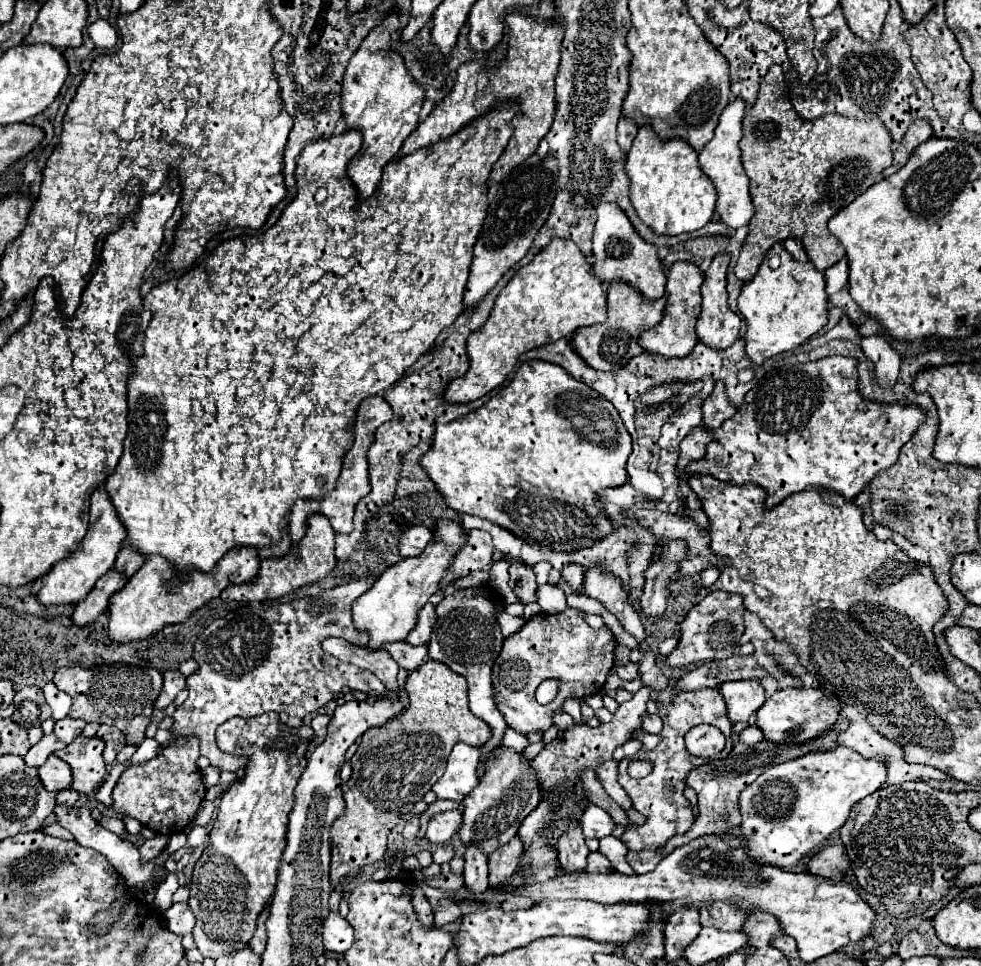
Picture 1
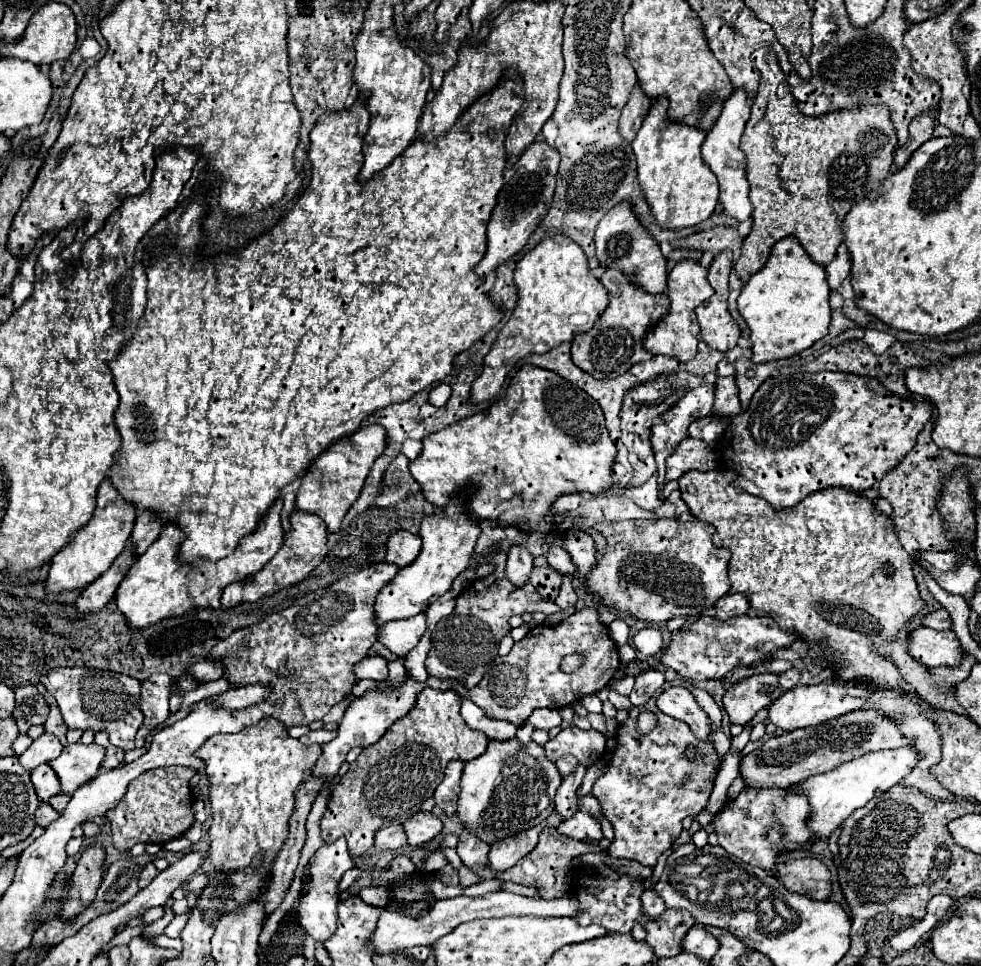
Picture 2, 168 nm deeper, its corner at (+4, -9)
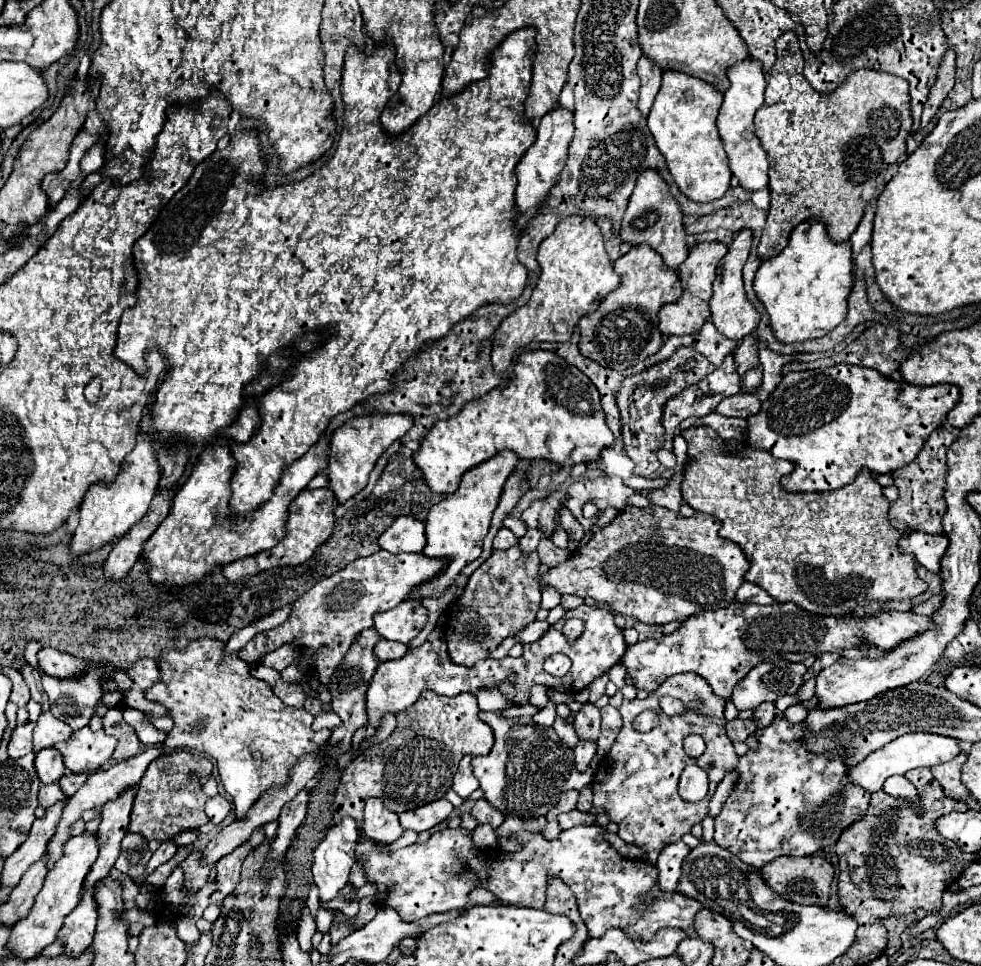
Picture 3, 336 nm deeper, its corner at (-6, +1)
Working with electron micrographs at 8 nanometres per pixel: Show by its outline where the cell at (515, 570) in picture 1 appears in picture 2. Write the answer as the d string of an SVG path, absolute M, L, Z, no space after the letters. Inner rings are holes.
M512 545L508 551L508 561L506 561L506 577L516 583L518 587L524 587L530 581L532 573L532 555L526 549L520 549L518 545Z

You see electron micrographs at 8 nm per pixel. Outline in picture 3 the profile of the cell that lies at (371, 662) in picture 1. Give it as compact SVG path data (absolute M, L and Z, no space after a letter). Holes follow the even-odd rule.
M382 639L374 653L378 657L378 661L392 661L392 659L400 659L404 657L404 653L408 651L408 647L404 643L394 643L394 641L388 641L388 639Z

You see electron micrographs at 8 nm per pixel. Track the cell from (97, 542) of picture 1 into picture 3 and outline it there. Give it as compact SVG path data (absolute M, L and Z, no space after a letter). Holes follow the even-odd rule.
M146 433L138 435L138 443L124 459L120 473L112 483L92 483L92 487L86 491L86 497L80 505L80 525L70 541L70 549L74 555L82 555L88 551L94 551L106 543L114 543L124 535L134 523L138 523L144 513L148 511L148 505L158 489L160 481L160 465L154 453L154 445Z

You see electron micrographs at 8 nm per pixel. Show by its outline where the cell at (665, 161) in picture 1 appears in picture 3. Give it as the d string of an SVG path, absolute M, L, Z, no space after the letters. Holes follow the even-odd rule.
M664 71L662 87L648 113L648 127L660 153L666 157L670 175L684 195L700 203L720 199L730 187L732 171L728 167L728 157L716 129L722 95L724 93L718 91L712 83L696 79L688 73Z

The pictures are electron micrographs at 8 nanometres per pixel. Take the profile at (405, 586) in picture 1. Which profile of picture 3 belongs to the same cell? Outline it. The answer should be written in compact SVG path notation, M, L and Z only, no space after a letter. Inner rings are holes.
M508 449L500 451L492 459L484 461L478 467L464 473L460 487L452 495L448 495L446 499L442 499L440 503L430 507L430 513L426 517L426 539L428 539L428 543L426 543L422 553L426 557L444 557L444 559L450 559L450 561L448 561L448 567L442 575L434 577L430 583L424 583L414 591L414 595L412 595L414 599L422 599L422 597L430 597L430 595L434 595L434 597L442 595L446 591L446 587L454 583L454 577L468 563L472 563L474 559L480 557L482 541L488 533L492 513L494 513L494 509L500 501L504 483L506 483L508 475L514 471L516 465L518 465L518 455L514 451L508 451Z

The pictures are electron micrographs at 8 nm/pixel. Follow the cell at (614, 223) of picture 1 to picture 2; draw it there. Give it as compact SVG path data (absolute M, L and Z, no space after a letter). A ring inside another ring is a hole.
M630 203L616 205L600 219L596 227L594 243L596 243L596 257L600 261L600 267L622 271L632 285L644 289L646 293L658 295L666 289L666 259L660 253L658 243L646 233L646 229L638 223L638 219L634 219L634 213L630 211Z

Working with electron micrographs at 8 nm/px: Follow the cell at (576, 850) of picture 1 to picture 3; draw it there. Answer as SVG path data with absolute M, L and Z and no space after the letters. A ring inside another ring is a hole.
M578 741L578 745L574 747L576 751L576 769L584 771L588 769L588 763L592 761L592 757L596 755L596 741Z

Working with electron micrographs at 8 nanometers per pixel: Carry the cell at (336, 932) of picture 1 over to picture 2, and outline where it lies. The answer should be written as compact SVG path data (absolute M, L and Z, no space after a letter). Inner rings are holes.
M338 839L336 843L330 843L330 845L322 845L314 859L312 859L312 865L310 865L310 889L308 889L308 895L302 897L300 901L300 925L306 929L306 933L316 941L316 943L326 943L334 931L336 931L336 905L338 905L338 881L342 879L344 871L348 871L352 867L352 857L348 855L348 847L346 847L346 841L344 839Z

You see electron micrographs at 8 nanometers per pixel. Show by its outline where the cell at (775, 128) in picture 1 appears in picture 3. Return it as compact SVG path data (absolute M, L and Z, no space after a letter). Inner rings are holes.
M786 31L778 37L776 51L778 59L768 73L766 101L756 111L754 119L756 135L770 161L770 209L758 245L762 259L778 255L786 247L790 231L810 217L822 217L834 241L848 241L864 215L864 207L878 189L878 177L884 177L892 165L906 155L906 137L912 131L906 79L884 71L858 69L832 93L818 93L804 77L806 61L794 31Z

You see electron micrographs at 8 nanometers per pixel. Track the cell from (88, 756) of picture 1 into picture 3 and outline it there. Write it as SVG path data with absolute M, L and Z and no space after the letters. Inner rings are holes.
M82 727L68 741L56 745L56 749L72 773L88 773L110 761L116 749L116 737L106 735L104 729L92 731L90 727Z

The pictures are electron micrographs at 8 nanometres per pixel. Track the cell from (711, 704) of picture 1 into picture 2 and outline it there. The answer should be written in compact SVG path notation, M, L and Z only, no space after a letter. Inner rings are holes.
M666 681L660 691L646 705L642 705L642 711L650 711L658 717L656 727L646 735L638 733L636 721L640 709L634 707L626 725L618 729L618 745L608 771L594 783L592 789L594 797L602 805L602 811L614 827L614 841L610 843L608 853L612 857L634 859L650 867L654 867L658 857L676 841L682 831L682 819L698 813L704 807L702 801L712 793L712 779L716 775L716 765L720 763L712 739L698 739L684 721L678 721L656 707L656 697L670 687L686 687L698 699L698 705L706 709L706 715L712 723L712 733L718 733L722 729L722 713L710 693L690 685L688 681ZM686 745L694 745L700 755L708 755L708 763L702 759L688 761L684 757Z

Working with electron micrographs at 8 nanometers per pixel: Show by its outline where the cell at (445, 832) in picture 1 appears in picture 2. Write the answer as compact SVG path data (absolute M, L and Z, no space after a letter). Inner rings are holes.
M416 813L404 823L406 835L408 835L408 845L412 847L422 847L424 843L432 841L440 831L442 831L442 821L434 817L432 813Z

